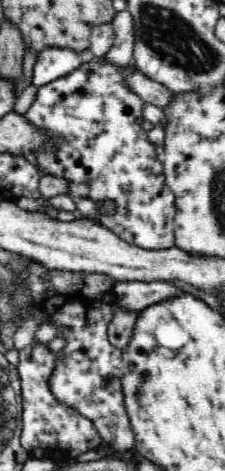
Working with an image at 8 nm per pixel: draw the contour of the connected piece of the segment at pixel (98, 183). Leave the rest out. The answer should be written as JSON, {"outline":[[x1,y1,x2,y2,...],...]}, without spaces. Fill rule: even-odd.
{"outline":[[100,57,93,58,91,62,83,62,71,74,38,87,33,104,25,115,37,127,64,136,61,152,57,155,37,156,37,168,41,173,73,182,68,196,85,218,112,229,131,244,156,251,174,246,176,198,173,192,165,187,163,166,157,159,155,145,149,142,147,131,141,127,145,102,129,92,122,81,131,67,133,66,119,70,102,62],[101,199,113,199,117,203,118,214,113,217,101,217,96,208,96,202]]}

